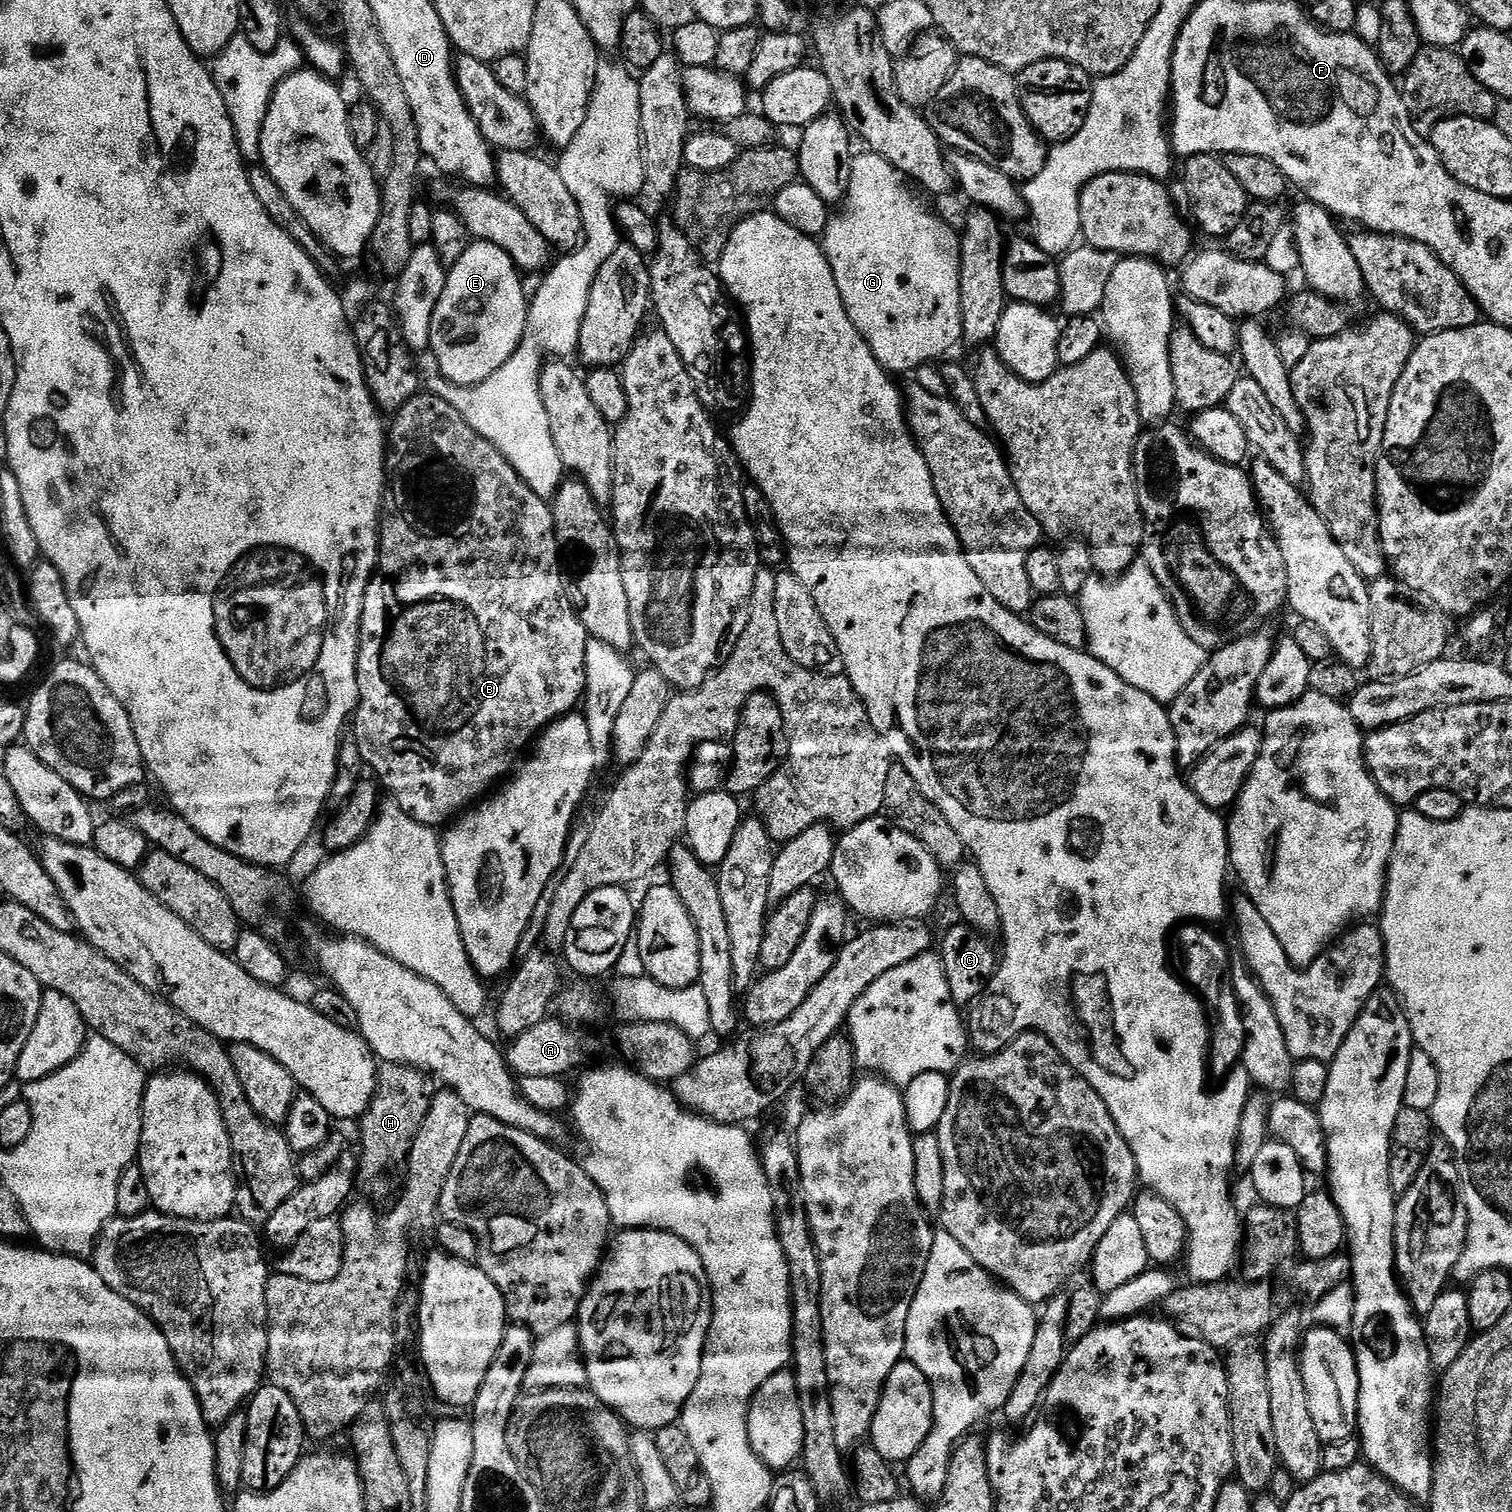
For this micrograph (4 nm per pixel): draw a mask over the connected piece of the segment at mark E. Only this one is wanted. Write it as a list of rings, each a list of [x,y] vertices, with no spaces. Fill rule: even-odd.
[[[478,240],[469,243],[467,250],[458,258],[458,262],[447,269],[445,289],[441,294],[437,308],[434,310],[430,326],[430,355],[436,359],[439,375],[444,376],[451,384],[469,388],[486,382],[498,366],[502,366],[518,350],[524,341],[524,331],[528,325],[529,297],[524,297],[522,279],[515,262],[501,248]]]

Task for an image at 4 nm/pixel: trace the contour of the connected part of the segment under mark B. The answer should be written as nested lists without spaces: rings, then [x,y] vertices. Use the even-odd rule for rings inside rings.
[[[417,394],[397,409],[396,417],[390,420],[386,432],[380,557],[376,559],[376,570],[366,586],[362,602],[358,650],[360,702],[354,713],[354,739],[367,771],[373,772],[380,779],[381,786],[392,795],[389,796],[391,803],[397,804],[419,824],[447,825],[457,814],[471,809],[477,801],[487,797],[517,767],[526,749],[540,733],[555,720],[569,715],[575,709],[572,707],[575,704],[577,707],[583,701],[586,646],[590,637],[580,620],[579,611],[575,607],[572,609],[572,600],[564,589],[564,576],[560,573],[562,544],[556,539],[549,501],[534,494],[532,487],[516,473],[514,466],[510,466],[510,462],[506,462],[501,452],[486,442],[482,434],[475,432],[466,418],[462,418],[462,414],[450,406],[450,402],[442,402],[442,398],[431,394]]]

